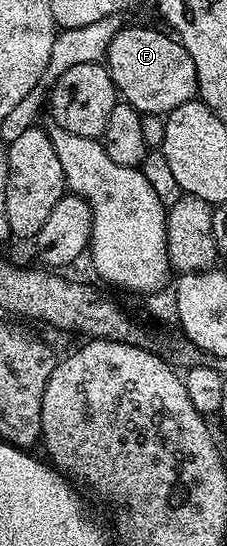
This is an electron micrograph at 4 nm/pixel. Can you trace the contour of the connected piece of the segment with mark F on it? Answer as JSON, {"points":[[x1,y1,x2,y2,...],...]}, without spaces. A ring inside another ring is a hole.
{"points":[[134,25,131,29,123,27,110,40,104,58,119,98,141,114,165,115,176,111,176,107,195,100,198,91,196,63,192,63,192,55,188,55,177,36,166,33,145,29,142,25]]}

